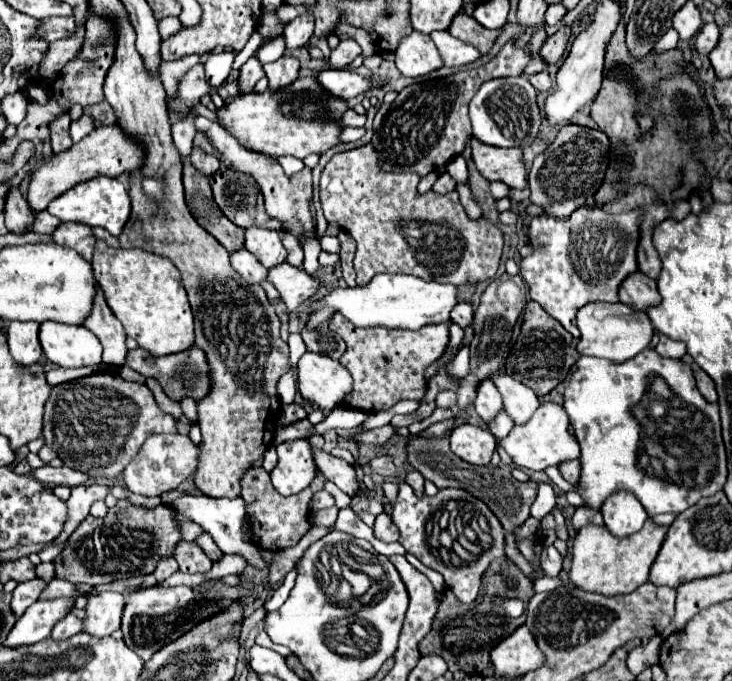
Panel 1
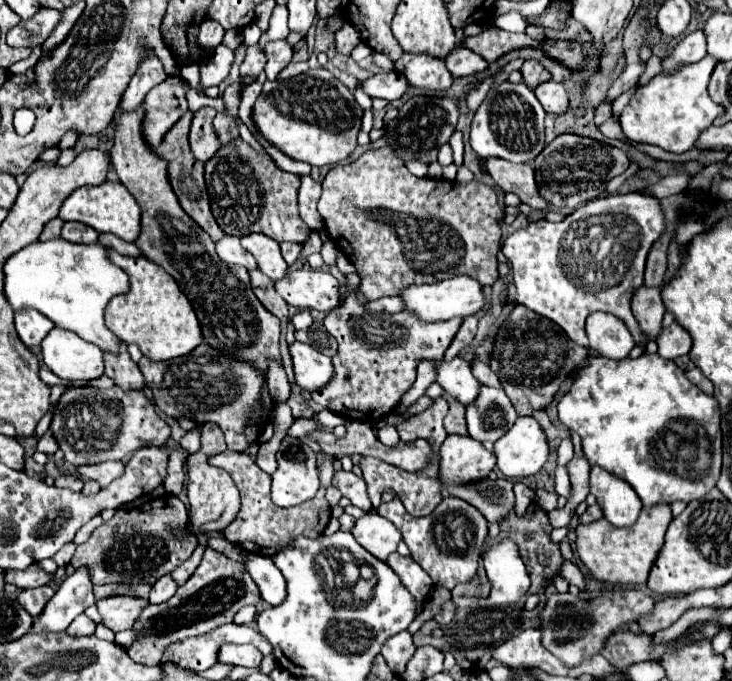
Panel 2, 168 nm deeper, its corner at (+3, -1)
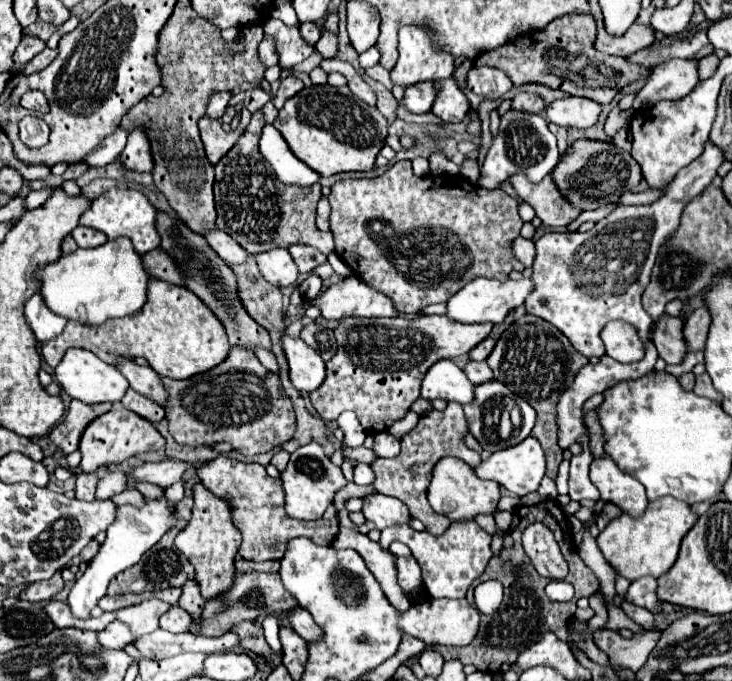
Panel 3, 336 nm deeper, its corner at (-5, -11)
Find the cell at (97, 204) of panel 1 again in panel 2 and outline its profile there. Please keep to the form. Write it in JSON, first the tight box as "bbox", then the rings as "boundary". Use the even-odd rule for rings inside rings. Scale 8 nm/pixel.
{"bbox":[59,182,141,242],"boundary":[[[103,182],[101,186],[81,186],[77,188],[59,210],[61,220],[83,222],[97,232],[111,232],[121,240],[135,242],[141,232],[141,208],[129,190],[121,182]]]}

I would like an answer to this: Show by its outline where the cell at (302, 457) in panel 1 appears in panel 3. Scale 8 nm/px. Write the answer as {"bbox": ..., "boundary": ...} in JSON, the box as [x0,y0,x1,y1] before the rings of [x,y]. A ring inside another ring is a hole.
{"bbox":[281,442,347,520],"boundary":[[[317,442],[301,446],[291,454],[287,468],[281,472],[283,490],[285,490],[285,512],[291,518],[299,520],[317,520],[327,510],[329,502],[333,500],[335,492],[347,484],[339,466],[335,466]]]}

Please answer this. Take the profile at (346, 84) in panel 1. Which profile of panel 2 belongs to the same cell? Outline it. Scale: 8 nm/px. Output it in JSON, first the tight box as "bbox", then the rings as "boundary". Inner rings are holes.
{"bbox":[363,70,409,102],"boundary":[[[397,70],[371,76],[369,80],[363,82],[363,90],[369,96],[377,96],[387,102],[399,100],[407,92],[407,88],[409,88],[409,80],[405,78],[405,74],[399,74]]]}

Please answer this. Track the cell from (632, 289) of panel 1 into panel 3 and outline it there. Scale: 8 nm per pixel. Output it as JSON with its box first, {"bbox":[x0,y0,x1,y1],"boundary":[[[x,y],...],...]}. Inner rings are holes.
{"bbox":[651,314,685,364],"boundary":[[[663,314],[653,328],[651,340],[653,340],[659,356],[667,364],[679,364],[685,354],[685,342],[681,336],[681,328],[683,328],[683,322],[669,314]]]}

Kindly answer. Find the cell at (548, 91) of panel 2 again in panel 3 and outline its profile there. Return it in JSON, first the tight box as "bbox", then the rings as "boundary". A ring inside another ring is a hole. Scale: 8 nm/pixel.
{"bbox":[545,98,601,128],"boundary":[[[561,98],[545,108],[549,122],[563,128],[591,128],[597,122],[601,104],[589,98]]]}

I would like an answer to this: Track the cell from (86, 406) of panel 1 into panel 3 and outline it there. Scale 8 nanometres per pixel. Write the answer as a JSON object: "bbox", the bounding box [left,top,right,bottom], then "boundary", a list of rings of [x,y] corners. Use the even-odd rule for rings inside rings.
{"bbox":[79,402,165,474],"boundary":[[[115,402],[109,412],[97,416],[97,420],[93,420],[93,424],[89,424],[81,434],[81,442],[79,442],[79,452],[83,456],[81,470],[85,474],[95,474],[103,466],[121,464],[137,454],[151,450],[157,452],[163,448],[165,448],[165,438],[155,430],[155,426],[149,420],[133,414],[121,402]]]}

